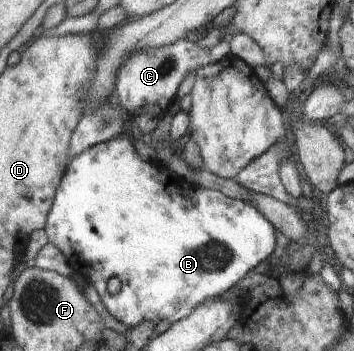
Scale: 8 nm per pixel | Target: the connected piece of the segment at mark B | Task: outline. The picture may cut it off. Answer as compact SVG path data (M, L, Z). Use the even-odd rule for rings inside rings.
M125 134L92 145L70 161L69 167L67 167L64 177L56 189L55 203L52 205L51 214L48 216L45 231L48 243L53 244L61 252L61 255L67 258L73 273L92 283L107 311L117 321L121 321L123 325L127 325L129 328L145 321L158 323L162 319L169 319L169 321L175 323L186 318L192 311L211 301L211 299L223 297L227 290L235 287L253 268L257 268L265 260L271 259L275 243L277 243L272 222L255 206L227 197L219 190L192 185L162 163L144 160L136 152L131 140ZM111 277L117 277L121 281L121 291L117 295L111 295L107 290L107 281Z

